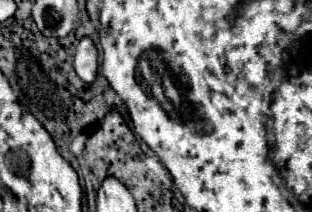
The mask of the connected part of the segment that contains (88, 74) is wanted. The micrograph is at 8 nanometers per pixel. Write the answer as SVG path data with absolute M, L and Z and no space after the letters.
M82 38L80 44L76 46L74 70L84 82L88 82L88 84L94 82L94 78L98 74L98 50L90 38Z

